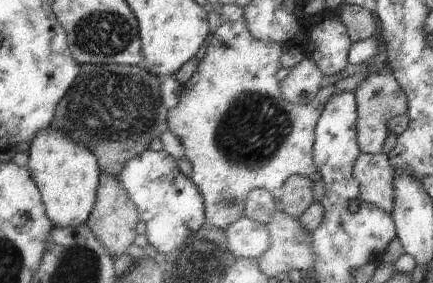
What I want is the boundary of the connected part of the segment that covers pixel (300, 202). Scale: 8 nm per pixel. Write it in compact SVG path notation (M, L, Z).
M290 177L278 193L284 212L299 219L315 203L312 188L314 181L309 177Z

